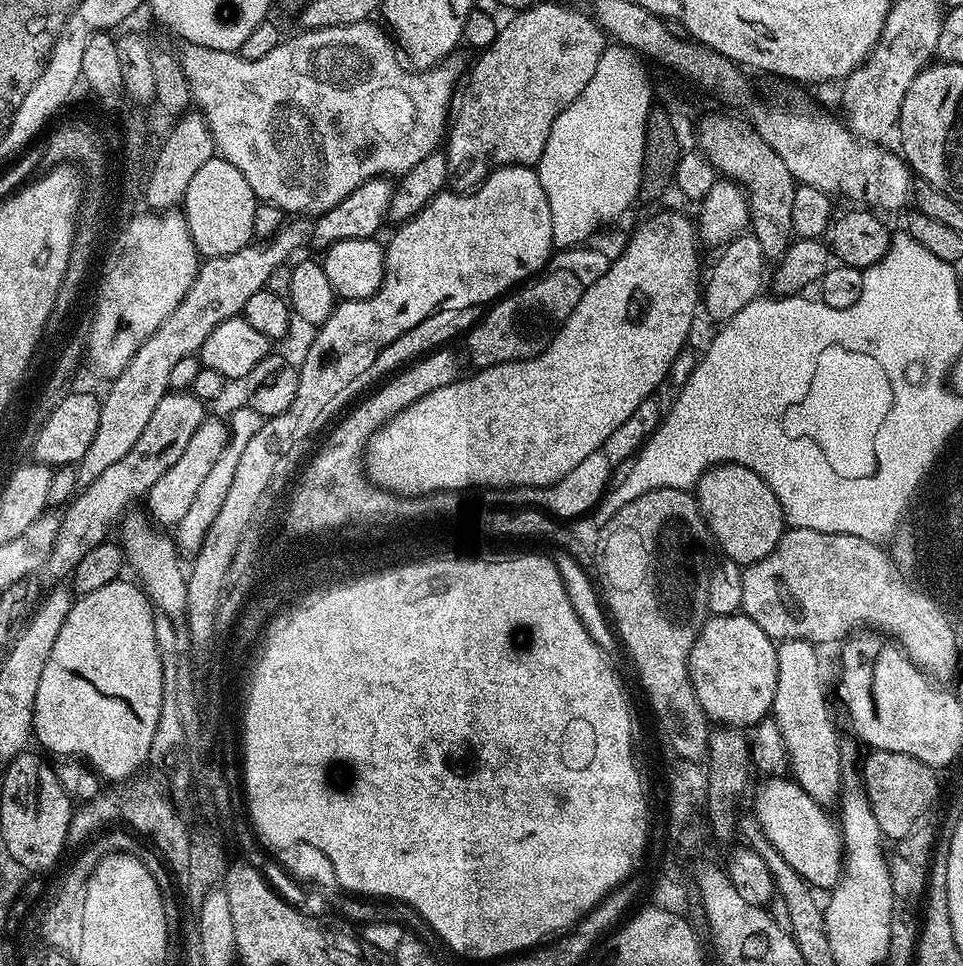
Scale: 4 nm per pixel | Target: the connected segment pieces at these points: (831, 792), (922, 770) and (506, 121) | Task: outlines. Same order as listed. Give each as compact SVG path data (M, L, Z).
M805 639L777 643L778 686L774 690L770 716L784 739L791 779L802 786L814 802L828 806L839 797L842 787L842 743L828 710L820 656L816 651L817 645Z
M873 749L868 755L868 761L862 767L862 787L864 793L868 796L870 806L874 810L874 818L878 820L878 826L882 834L892 842L898 841L918 822L918 818L929 813L928 809L934 802L934 782L937 773L922 763L920 759L911 758L908 754L899 754L897 751L878 751Z
M535 4L517 11L513 15L516 17L501 27L492 45L477 55L480 57L472 73L471 68L467 73L468 89L458 100L460 113L457 116L455 113L446 132L448 175L457 189L475 189L494 169L505 168L508 164L539 165L554 118L558 118L558 114L586 90L586 82L594 78L598 58L602 58L606 47L606 34L599 24L587 11L579 12L568 4Z

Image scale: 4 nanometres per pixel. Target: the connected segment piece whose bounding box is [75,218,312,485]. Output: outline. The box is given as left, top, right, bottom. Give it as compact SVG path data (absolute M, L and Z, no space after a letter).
M292 218L269 240L249 242L242 250L234 250L234 254L210 256L201 263L190 290L186 290L186 298L178 302L174 314L170 314L170 318L166 318L166 322L162 322L162 326L158 326L158 330L138 346L134 358L130 358L126 368L107 385L108 393L100 400L98 434L94 434L90 450L86 450L80 463L75 465L76 478L81 485L94 482L98 474L126 458L142 430L146 430L146 422L150 422L158 402L168 395L171 368L182 362L182 358L197 355L206 338L210 338L214 326L241 315L246 301L265 288L273 270L288 264L297 255L295 252L304 243L309 243L311 234L312 224L307 219Z

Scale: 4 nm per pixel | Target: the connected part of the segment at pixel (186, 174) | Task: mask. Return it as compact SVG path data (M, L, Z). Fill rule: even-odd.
M189 110L175 121L176 124L168 132L168 137L160 144L156 157L151 157L150 167L147 169L147 180L144 184L142 200L152 210L172 210L183 201L186 186L190 186L190 178L206 166L206 162L214 159L216 143L199 111Z

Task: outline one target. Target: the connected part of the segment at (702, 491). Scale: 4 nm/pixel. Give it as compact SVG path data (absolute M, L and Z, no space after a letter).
M715 464L696 481L694 495L712 531L713 541L731 563L741 566L756 563L778 546L786 529L784 511L774 490L754 470L741 464Z

